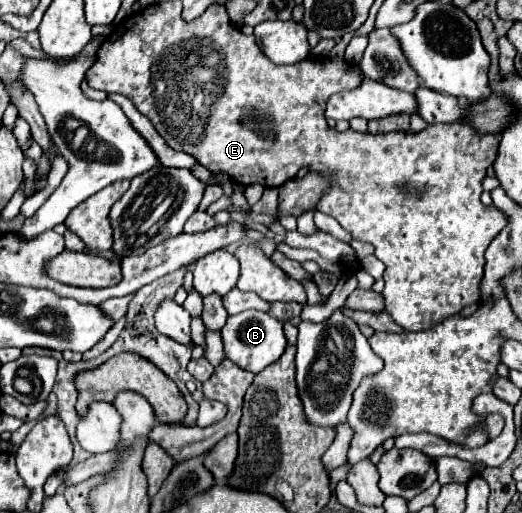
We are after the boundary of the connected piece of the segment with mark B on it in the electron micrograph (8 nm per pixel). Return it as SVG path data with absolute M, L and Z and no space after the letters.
M242 311L234 317L228 317L222 329L222 339L224 339L226 357L250 373L260 373L262 369L278 361L288 345L284 337L282 321L270 317L268 313L260 313L260 311Z

